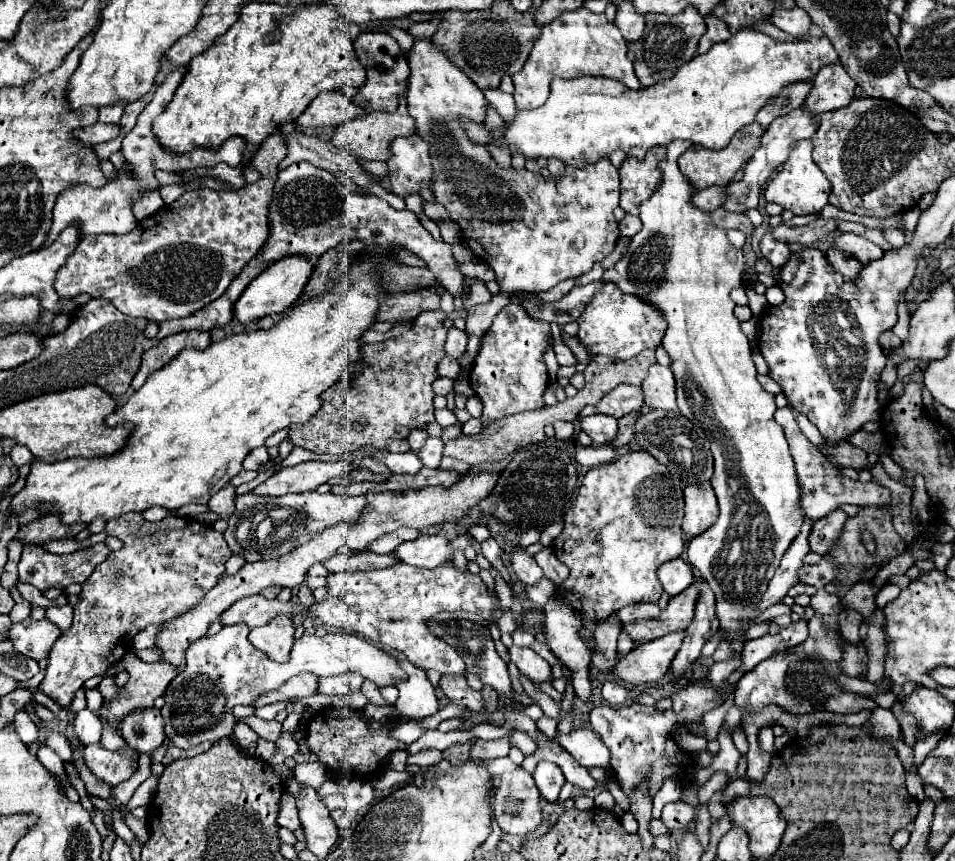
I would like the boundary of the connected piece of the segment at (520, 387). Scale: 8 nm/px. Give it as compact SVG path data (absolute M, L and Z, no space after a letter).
M509 302L493 320L493 326L481 340L481 350L469 372L469 384L483 402L483 424L511 416L523 410L543 408L543 392L549 384L543 352L547 346L549 324L531 318L523 306Z

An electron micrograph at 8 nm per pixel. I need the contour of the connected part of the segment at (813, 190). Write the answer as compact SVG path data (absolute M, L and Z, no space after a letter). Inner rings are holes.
M797 140L797 144L793 144L789 158L783 162L783 170L767 184L763 192L767 202L775 202L795 214L811 214L823 210L831 194L831 184L827 176L821 172L821 168L813 162L811 152L813 152L811 140Z

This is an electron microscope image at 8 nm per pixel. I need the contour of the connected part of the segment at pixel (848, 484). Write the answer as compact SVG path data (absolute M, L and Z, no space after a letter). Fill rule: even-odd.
M785 406L781 410L775 412L775 420L777 424L783 426L789 448L791 448L791 456L795 460L795 468L797 468L797 476L801 480L801 490L805 492L805 496L801 496L801 506L805 512L805 518L811 520L819 520L827 514L831 514L833 510L837 510L843 504L855 504L861 508L869 508L869 506L877 506L877 508L887 508L893 502L891 490L885 486L879 486L875 482L853 482L845 476L841 476L827 458L823 458L823 454L807 440L807 436L801 432L797 418L795 418L795 410L791 406Z

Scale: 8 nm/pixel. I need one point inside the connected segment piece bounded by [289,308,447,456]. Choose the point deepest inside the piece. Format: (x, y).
(393, 393)

